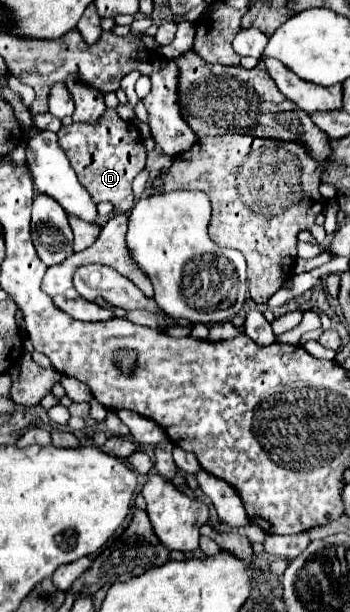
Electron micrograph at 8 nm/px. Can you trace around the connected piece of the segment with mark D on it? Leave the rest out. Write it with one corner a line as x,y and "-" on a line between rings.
107,108
95,124
73,122
71,126
63,126
59,130
59,144
65,150
79,184
93,194
95,204
113,202
117,212
129,212
133,208
135,194
131,182
145,168
147,158
143,138
133,122
121,120
113,108

